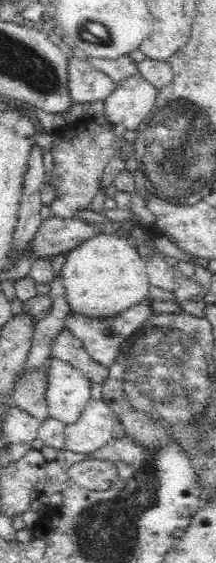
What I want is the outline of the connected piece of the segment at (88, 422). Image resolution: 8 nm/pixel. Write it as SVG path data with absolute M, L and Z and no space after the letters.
M91 398L79 419L64 427L65 448L86 454L103 447L113 437L115 419L115 414L102 399Z

